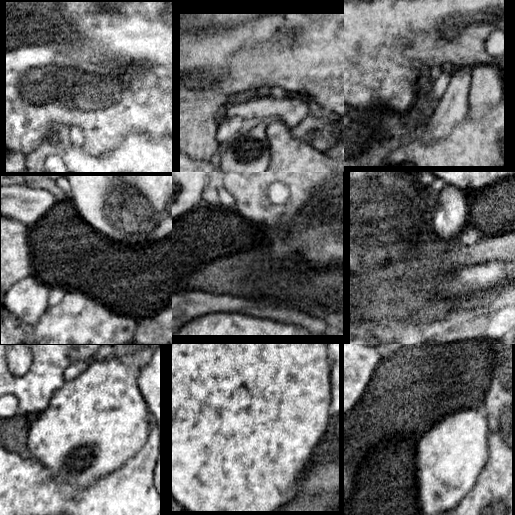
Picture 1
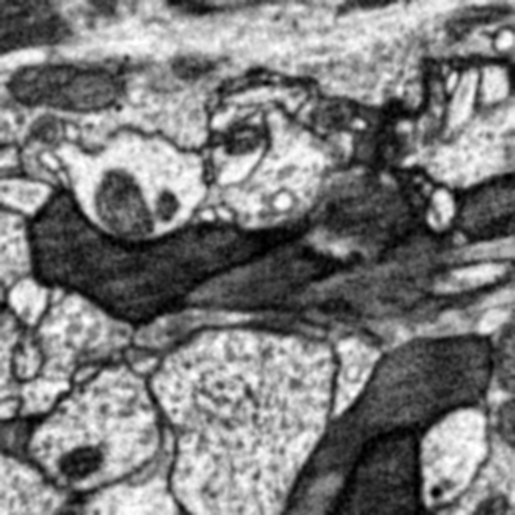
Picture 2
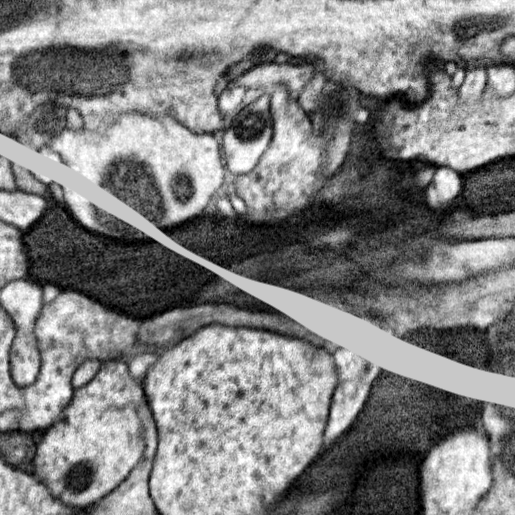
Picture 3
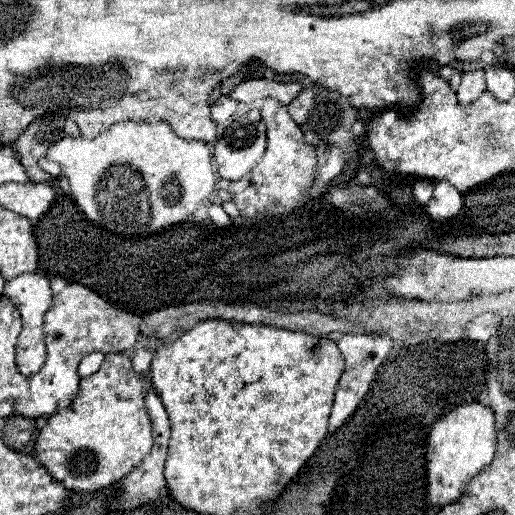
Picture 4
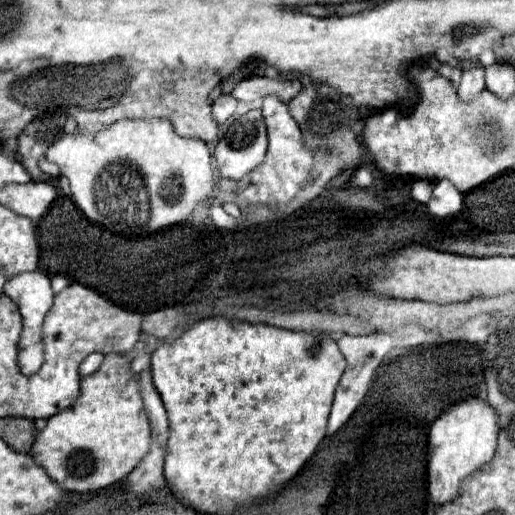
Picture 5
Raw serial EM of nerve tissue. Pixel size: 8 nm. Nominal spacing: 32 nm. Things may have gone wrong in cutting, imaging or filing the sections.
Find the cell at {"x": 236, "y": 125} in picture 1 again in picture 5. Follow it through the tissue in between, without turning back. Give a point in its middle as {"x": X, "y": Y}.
{"x": 224, "y": 106}

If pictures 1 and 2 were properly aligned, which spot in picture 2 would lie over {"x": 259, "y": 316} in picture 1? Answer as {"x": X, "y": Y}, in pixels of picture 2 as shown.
{"x": 259, "y": 328}

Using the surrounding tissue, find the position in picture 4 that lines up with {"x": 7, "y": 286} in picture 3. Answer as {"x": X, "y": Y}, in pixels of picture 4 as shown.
{"x": 15, "y": 280}

